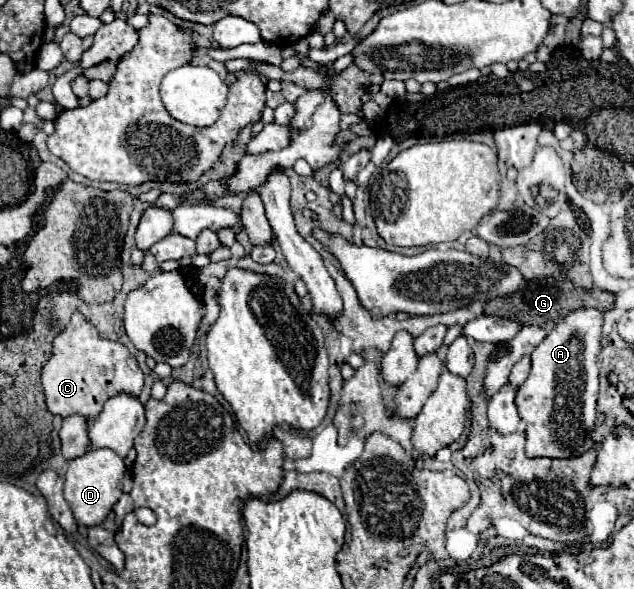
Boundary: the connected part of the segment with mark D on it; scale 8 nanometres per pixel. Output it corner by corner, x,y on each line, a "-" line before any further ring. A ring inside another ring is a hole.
93,448
85,456
79,456
69,462
67,474
65,474
65,500
69,508
73,510
73,516
79,524
91,528
99,526
107,514
113,510
115,502
121,498
121,482
127,468
123,458
119,458
109,448

